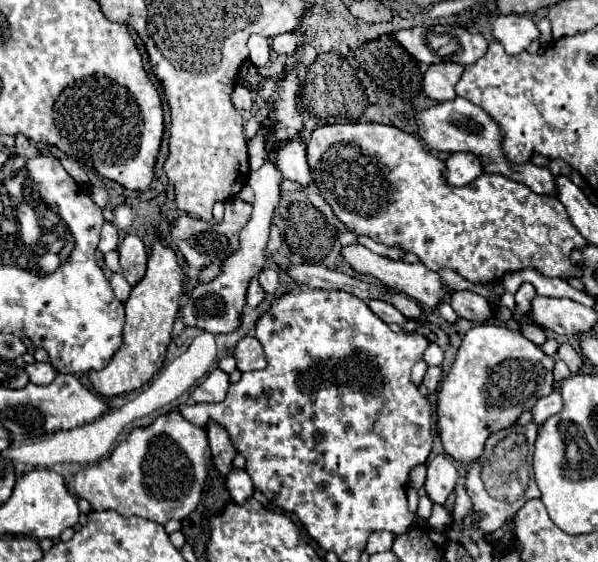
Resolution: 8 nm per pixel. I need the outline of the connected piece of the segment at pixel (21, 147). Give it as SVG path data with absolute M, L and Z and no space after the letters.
M20 133L16 135L16 153L22 155L22 157L36 157L36 155L40 155L40 151L36 151L30 145L30 141L24 135L20 135Z

